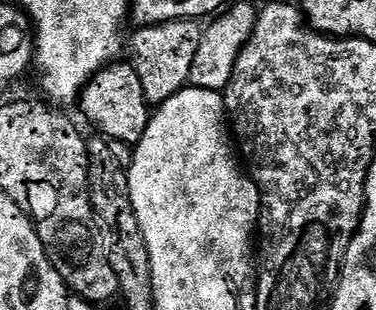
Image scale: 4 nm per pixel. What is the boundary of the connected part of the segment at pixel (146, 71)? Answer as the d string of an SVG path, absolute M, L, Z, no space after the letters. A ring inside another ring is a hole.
M182 17L151 22L139 26L142 28L130 39L130 51L134 54L132 66L151 104L160 105L189 80L186 78L190 75L190 27L186 23L189 22Z

